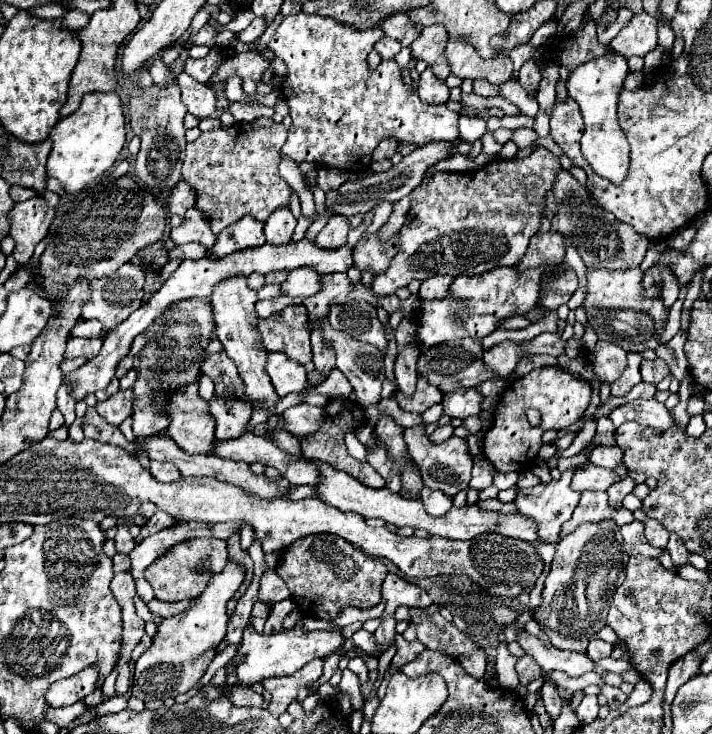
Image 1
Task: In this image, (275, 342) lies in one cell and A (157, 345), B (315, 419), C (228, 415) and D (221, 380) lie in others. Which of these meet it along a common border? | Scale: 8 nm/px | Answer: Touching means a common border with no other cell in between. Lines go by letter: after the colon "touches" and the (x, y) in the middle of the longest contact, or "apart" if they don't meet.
A: apart
B: apart
C: apart
D: apart

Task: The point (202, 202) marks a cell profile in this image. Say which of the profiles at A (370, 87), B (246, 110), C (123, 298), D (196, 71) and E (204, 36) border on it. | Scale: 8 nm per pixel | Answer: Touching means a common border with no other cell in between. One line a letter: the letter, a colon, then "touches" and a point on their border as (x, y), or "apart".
A: touches (282, 145)
B: touches (254, 119)
C: apart
D: apart
E: apart

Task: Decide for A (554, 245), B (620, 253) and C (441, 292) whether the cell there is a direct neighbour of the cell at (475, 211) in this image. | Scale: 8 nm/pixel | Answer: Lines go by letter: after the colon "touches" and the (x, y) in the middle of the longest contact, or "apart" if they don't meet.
A: touches (526, 248)
B: touches (553, 177)
C: touches (438, 274)

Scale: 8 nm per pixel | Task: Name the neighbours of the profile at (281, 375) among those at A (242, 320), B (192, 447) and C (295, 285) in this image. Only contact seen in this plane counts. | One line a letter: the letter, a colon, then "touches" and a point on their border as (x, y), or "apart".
A: touches (270, 378)
B: apart
C: apart

